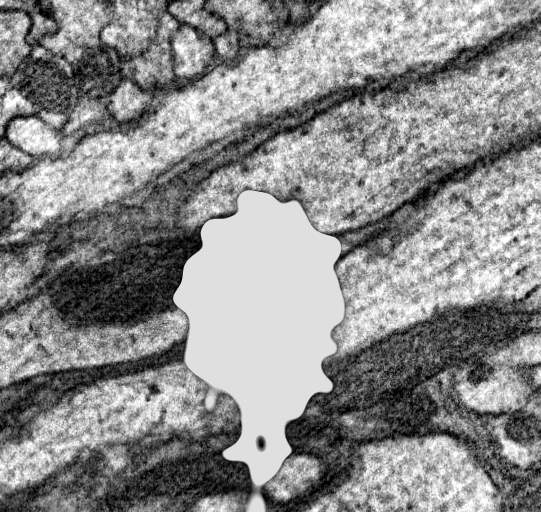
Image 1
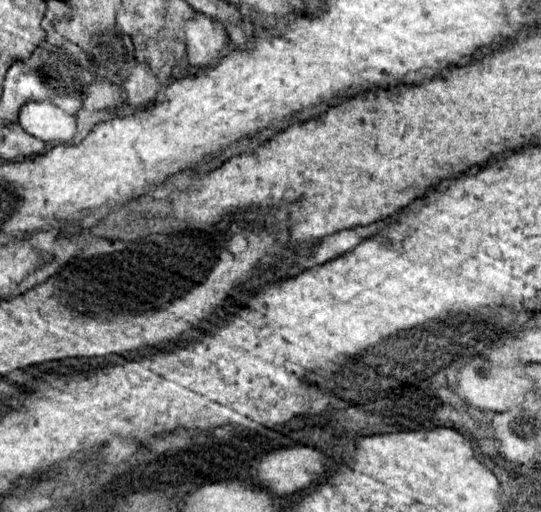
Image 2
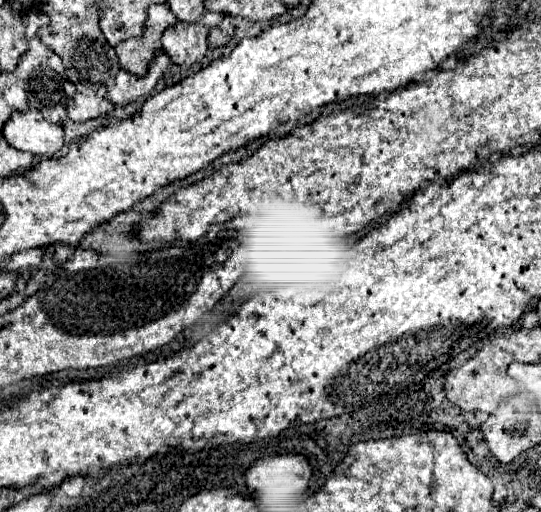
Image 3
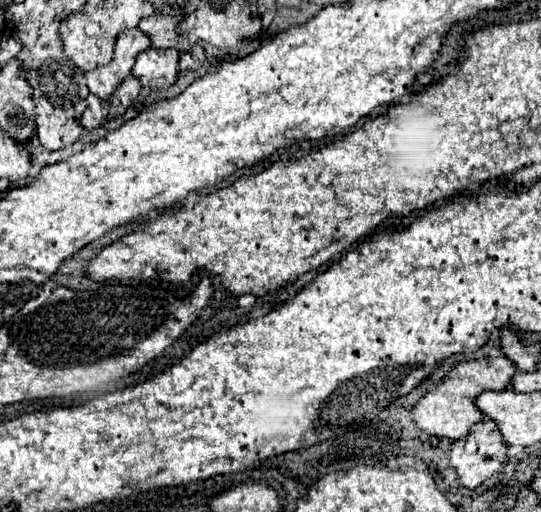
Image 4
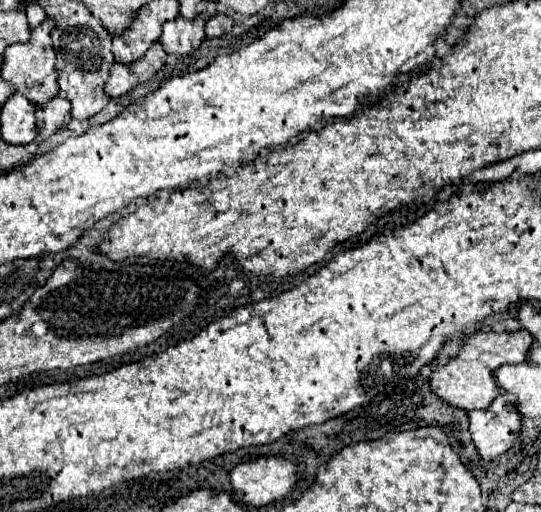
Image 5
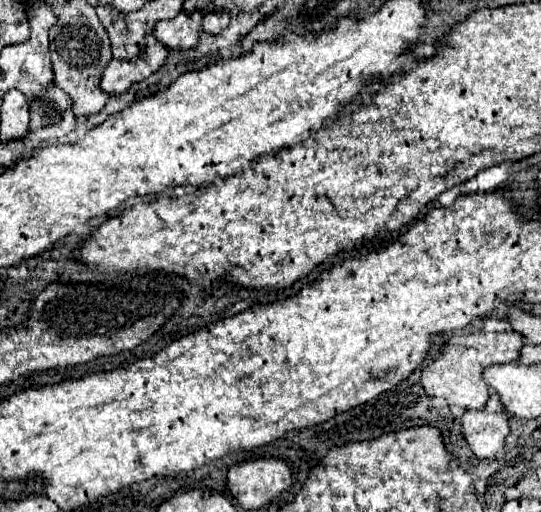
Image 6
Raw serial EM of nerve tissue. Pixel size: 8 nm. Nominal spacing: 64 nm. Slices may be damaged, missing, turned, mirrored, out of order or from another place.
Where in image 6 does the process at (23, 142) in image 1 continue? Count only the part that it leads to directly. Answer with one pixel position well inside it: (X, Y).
(14, 109)

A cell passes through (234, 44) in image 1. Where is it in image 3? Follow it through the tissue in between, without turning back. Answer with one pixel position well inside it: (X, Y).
(220, 37)

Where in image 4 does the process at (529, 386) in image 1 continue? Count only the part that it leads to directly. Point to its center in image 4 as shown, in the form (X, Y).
(450, 411)

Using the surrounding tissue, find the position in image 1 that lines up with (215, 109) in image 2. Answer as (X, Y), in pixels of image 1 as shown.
(201, 119)

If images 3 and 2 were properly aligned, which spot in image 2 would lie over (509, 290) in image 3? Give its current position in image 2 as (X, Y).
(518, 288)

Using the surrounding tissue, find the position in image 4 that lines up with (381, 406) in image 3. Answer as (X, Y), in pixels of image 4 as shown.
(355, 434)

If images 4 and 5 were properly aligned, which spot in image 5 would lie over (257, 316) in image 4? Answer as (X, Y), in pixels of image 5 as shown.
(284, 287)

